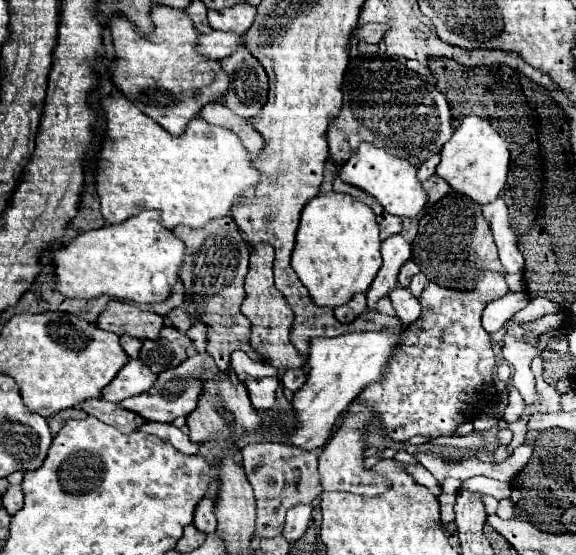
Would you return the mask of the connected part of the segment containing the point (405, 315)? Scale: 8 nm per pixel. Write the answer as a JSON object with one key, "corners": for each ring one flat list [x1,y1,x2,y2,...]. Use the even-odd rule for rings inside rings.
{"corners":[[394,287,388,293,388,299,392,301,392,307,396,309,396,315,404,325,410,325,420,317,420,301,408,289]]}

